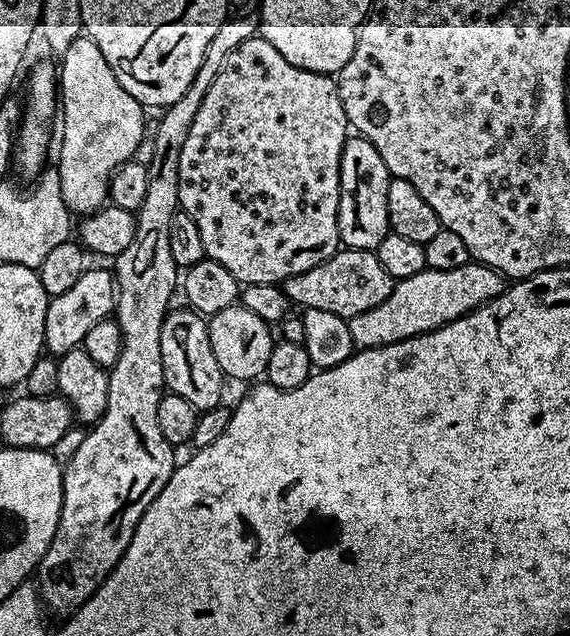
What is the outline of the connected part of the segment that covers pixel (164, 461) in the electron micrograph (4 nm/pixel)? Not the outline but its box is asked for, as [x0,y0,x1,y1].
[37,17,257,616]

